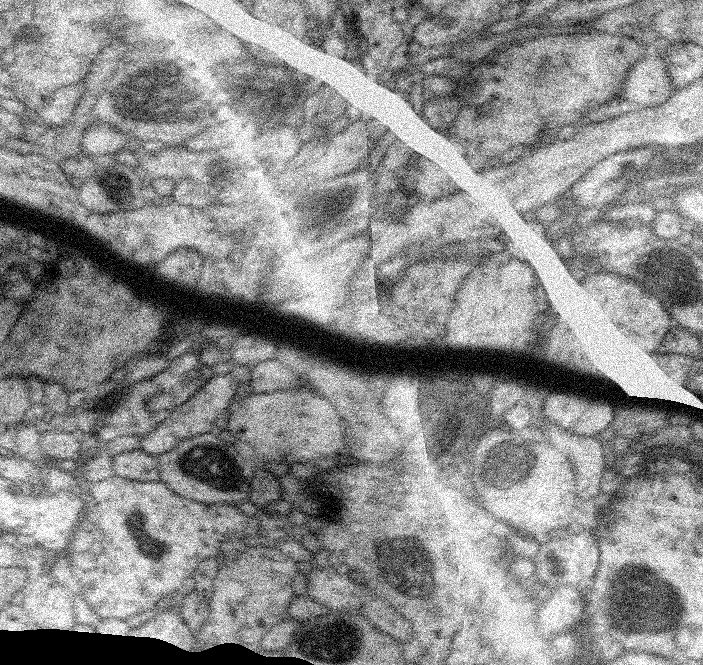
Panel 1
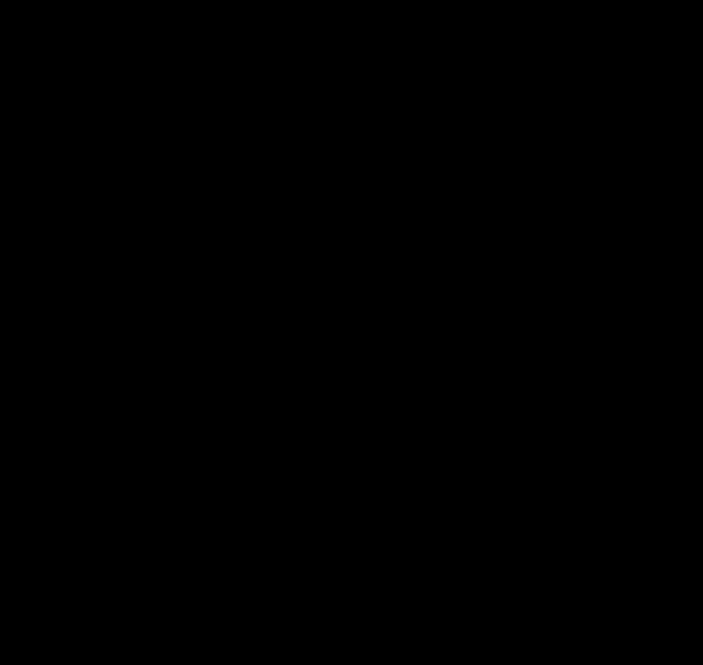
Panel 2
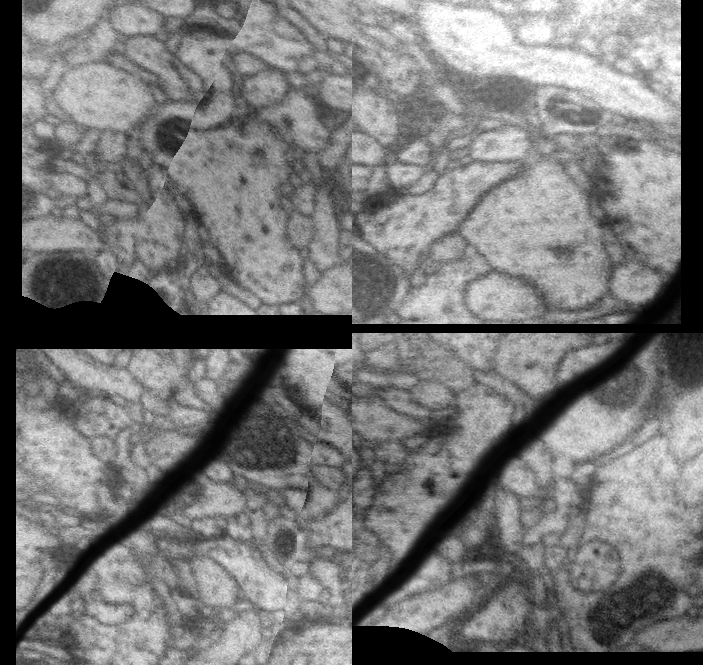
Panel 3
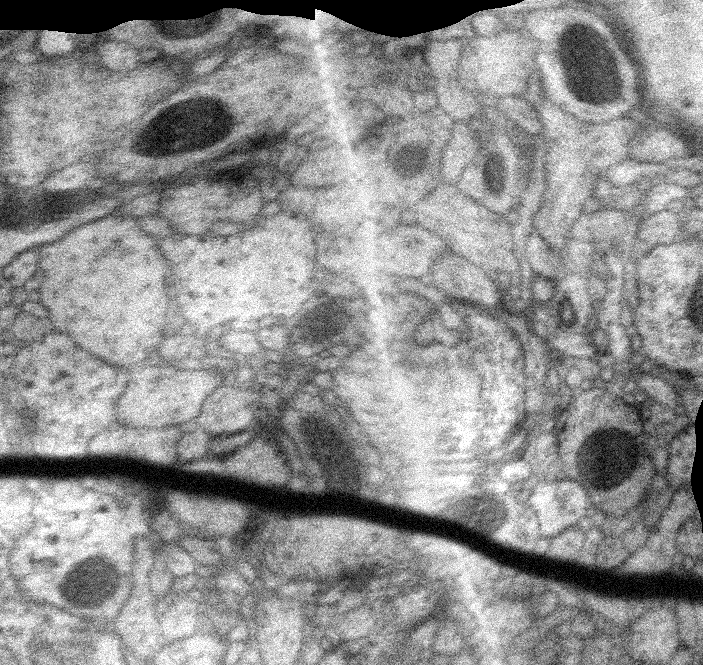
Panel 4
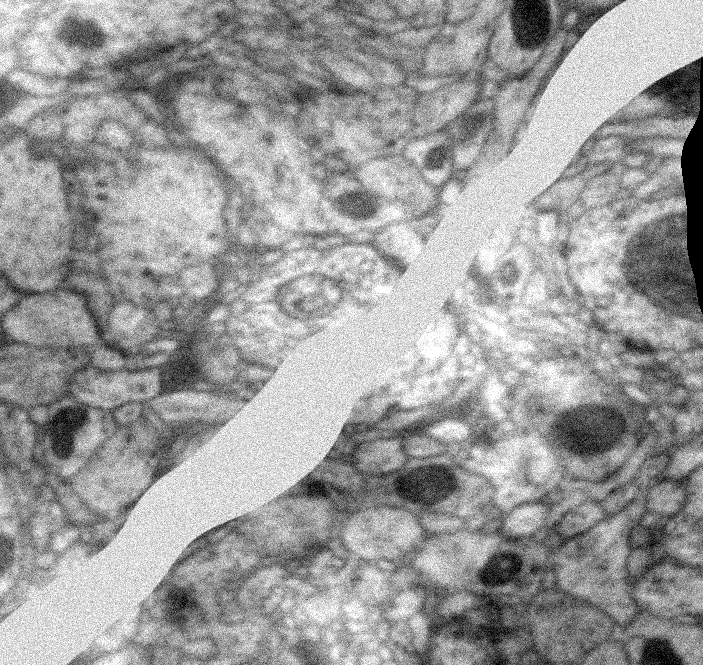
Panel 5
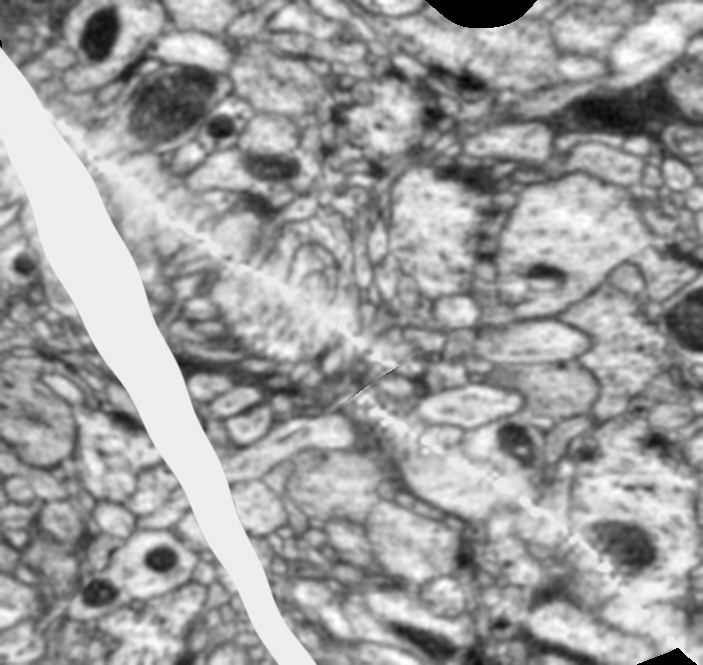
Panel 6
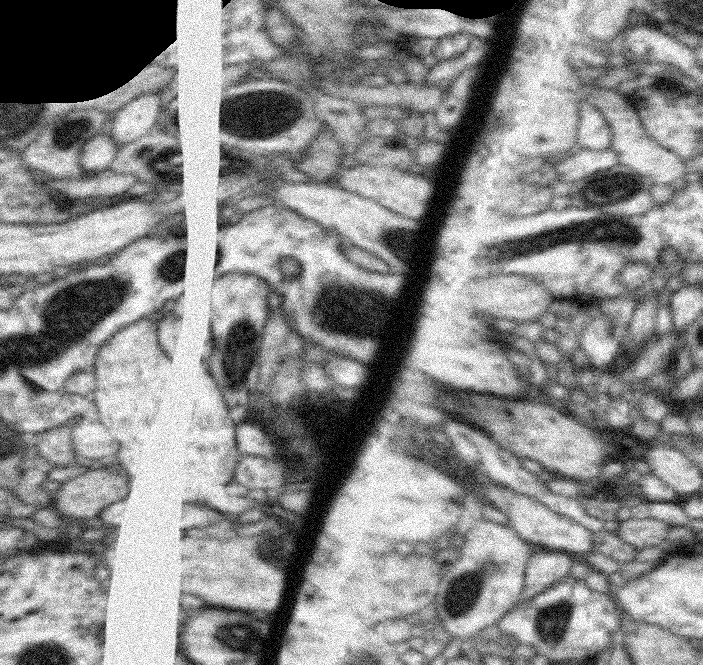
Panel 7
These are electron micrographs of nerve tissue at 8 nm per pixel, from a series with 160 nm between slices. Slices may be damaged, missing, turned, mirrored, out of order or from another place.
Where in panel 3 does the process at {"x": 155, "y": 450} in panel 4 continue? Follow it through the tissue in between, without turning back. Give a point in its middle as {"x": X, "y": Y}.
{"x": 529, "y": 357}

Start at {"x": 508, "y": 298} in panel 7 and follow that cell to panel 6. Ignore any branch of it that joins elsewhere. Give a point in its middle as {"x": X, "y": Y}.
{"x": 230, "y": 239}

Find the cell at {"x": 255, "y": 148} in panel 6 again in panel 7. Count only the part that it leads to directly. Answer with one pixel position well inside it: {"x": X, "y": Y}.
{"x": 402, "y": 192}

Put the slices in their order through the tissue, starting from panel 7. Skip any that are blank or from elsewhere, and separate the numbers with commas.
7, 1, 3, 6, 5, 4

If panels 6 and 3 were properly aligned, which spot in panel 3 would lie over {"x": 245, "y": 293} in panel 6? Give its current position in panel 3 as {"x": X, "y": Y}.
{"x": 179, "y": 637}

